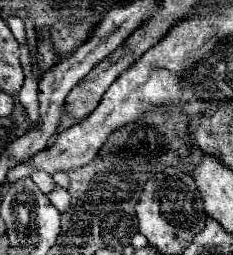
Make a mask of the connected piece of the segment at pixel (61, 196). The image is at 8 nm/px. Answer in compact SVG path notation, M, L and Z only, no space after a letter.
M54 186L54 190L48 192L46 196L52 200L52 204L54 204L60 212L66 212L66 208L68 208L68 204L70 204L70 196L68 196L68 192L66 192L64 188Z

